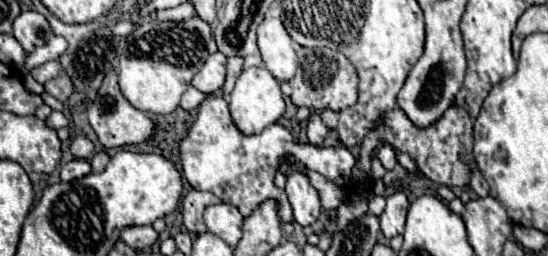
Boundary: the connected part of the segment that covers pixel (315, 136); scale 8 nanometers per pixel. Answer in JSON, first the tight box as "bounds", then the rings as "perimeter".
{"bounds":[308,115,328,145],"perimeter":[[[310,115],[310,123],[308,123],[308,139],[312,145],[322,145],[324,137],[326,137],[328,129],[322,123],[322,119],[318,115]]]}

